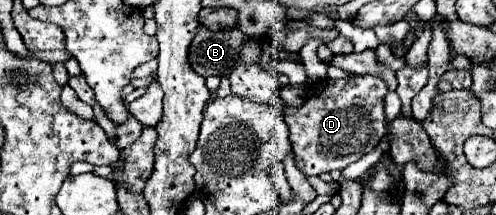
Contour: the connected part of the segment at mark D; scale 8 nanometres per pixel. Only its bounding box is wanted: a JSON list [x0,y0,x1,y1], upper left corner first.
[284,76,388,176]

